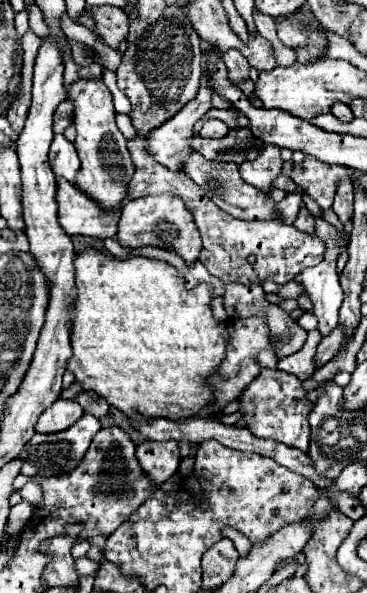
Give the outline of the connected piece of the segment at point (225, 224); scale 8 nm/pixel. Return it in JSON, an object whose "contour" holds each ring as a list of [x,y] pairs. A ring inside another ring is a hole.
{"contour":[[[137,135],[135,139],[127,141],[129,153],[135,163],[135,177],[129,185],[127,197],[139,199],[145,195],[165,193],[165,191],[179,195],[185,201],[185,205],[189,207],[189,211],[193,213],[193,217],[197,219],[197,227],[199,227],[201,239],[203,239],[203,249],[201,249],[199,261],[207,267],[207,271],[213,277],[221,279],[223,283],[237,281],[243,285],[259,285],[259,281],[273,281],[277,285],[285,285],[287,281],[295,279],[295,275],[299,275],[305,267],[317,265],[319,259],[323,257],[323,251],[325,251],[323,241],[317,239],[315,235],[297,231],[293,225],[285,225],[277,219],[271,219],[271,221],[231,219],[207,197],[207,193],[203,189],[197,189],[197,185],[193,185],[193,181],[189,181],[189,177],[173,173],[173,171],[165,169],[163,165],[159,165],[157,161],[153,161],[153,157],[149,157],[149,153],[145,153],[143,145],[145,145],[145,135]],[[249,255],[257,255],[255,265],[247,263]]]}

